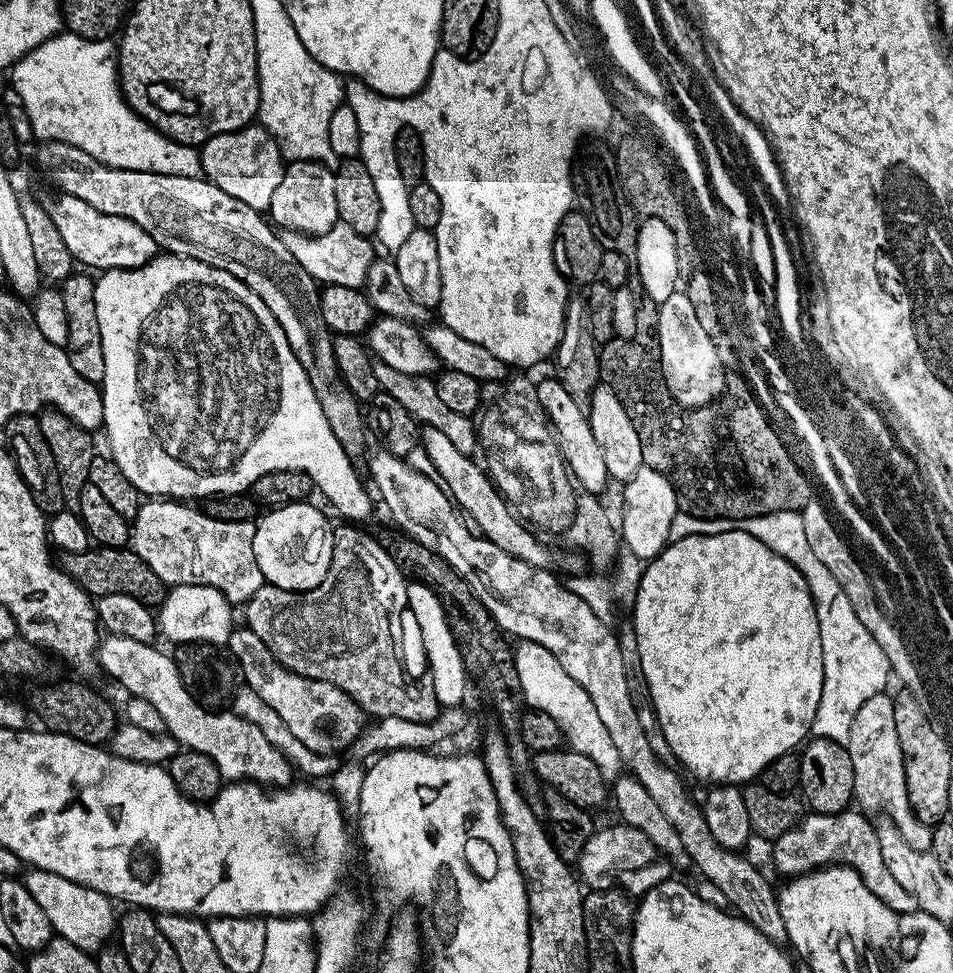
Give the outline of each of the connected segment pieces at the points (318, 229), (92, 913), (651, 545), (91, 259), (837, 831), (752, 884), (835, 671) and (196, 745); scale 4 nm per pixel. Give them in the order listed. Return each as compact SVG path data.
M293 160L274 190L267 215L273 225L284 227L288 232L300 232L304 236L326 234L340 219L338 201L334 199L335 171L318 163L317 160Z
M29 867L27 871L22 876L26 890L30 890L34 902L42 906L42 914L46 914L52 924L53 933L59 939L73 943L86 953L94 954L109 941L107 939L111 935L115 935L118 918L114 914L115 905L111 897L41 868Z
M640 467L623 485L624 517L618 520L622 533L622 544L629 548L641 562L656 559L664 551L673 535L672 523L678 517L676 491L672 484L658 470Z
M56 194L46 204L50 214L50 222L58 229L62 242L66 242L66 250L70 250L73 261L77 265L85 264L95 270L110 268L141 268L149 264L158 254L158 245L142 226L130 222L130 218L118 218L114 214L102 214L94 210L82 198Z
M845 810L826 814L812 812L800 819L793 828L786 830L777 840L771 841L772 864L784 875L784 878L802 876L805 872L825 866L847 866L870 886L870 894L882 898L886 906L895 912L917 911L916 899L906 886L901 886L898 878L890 874L886 858L882 858L882 846L876 833L876 824L863 811Z
M666 766L650 768L634 768L636 776L654 802L661 807L662 814L674 824L678 836L688 854L691 865L697 870L733 905L735 913L751 923L760 933L772 941L782 944L788 939L786 926L782 919L780 901L767 878L741 853L732 852L715 841L706 824L701 805L690 796L683 780Z
M771 512L765 516L755 516L739 521L738 527L746 534L758 538L774 554L786 558L806 578L806 586L812 595L814 610L818 618L818 634L822 638L822 666L824 681L822 682L822 702L818 702L818 714L812 723L811 735L821 736L839 744L847 745L850 738L850 722L854 722L854 714L862 710L862 705L874 698L874 694L885 691L889 686L890 665L886 654L882 654L882 646L874 642L874 634L858 622L858 614L854 614L854 606L850 606L850 598L838 586L838 578L822 566L822 562L814 554L810 541L806 539L806 529L802 527L800 512Z
M108 634L101 639L98 645L98 664L99 667L104 667L128 691L127 695L129 697L137 696L146 702L150 702L150 706L154 706L154 710L158 710L158 714L162 714L167 735L173 736L177 745L209 756L218 766L220 775L225 781L248 781L261 786L280 786L276 784L291 782L292 772L294 773L292 761L280 749L272 745L266 738L266 734L262 734L262 730L258 730L258 726L246 722L231 710L209 710L205 705L196 701L186 690L171 655L167 651L165 653L159 652L154 647L151 643L135 641L134 638Z

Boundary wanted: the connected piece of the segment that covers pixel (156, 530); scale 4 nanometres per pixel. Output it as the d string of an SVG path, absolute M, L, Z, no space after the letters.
M148 498L141 503L137 514L130 520L130 547L133 552L158 574L165 586L201 584L218 590L233 606L247 605L251 596L266 583L262 570L258 570L258 558L254 558L254 534L256 524L246 522L218 522L199 507L187 508L187 503L172 498Z

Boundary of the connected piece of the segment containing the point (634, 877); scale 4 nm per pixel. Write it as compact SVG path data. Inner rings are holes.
M616 822L613 828L597 827L590 842L582 846L578 861L579 879L597 892L611 888L643 894L669 879L673 872L674 865L654 846L654 842L650 842L650 838L646 838L642 830L634 830L634 826L623 822Z

